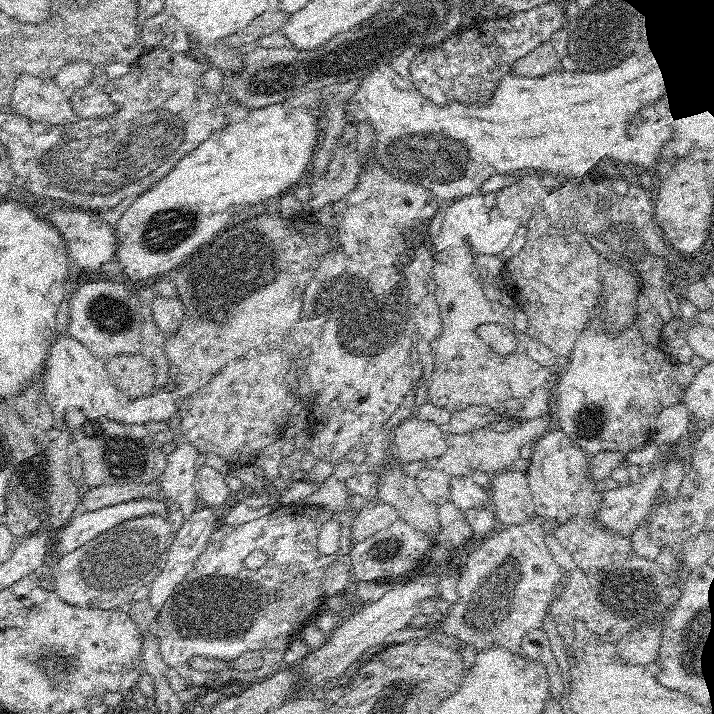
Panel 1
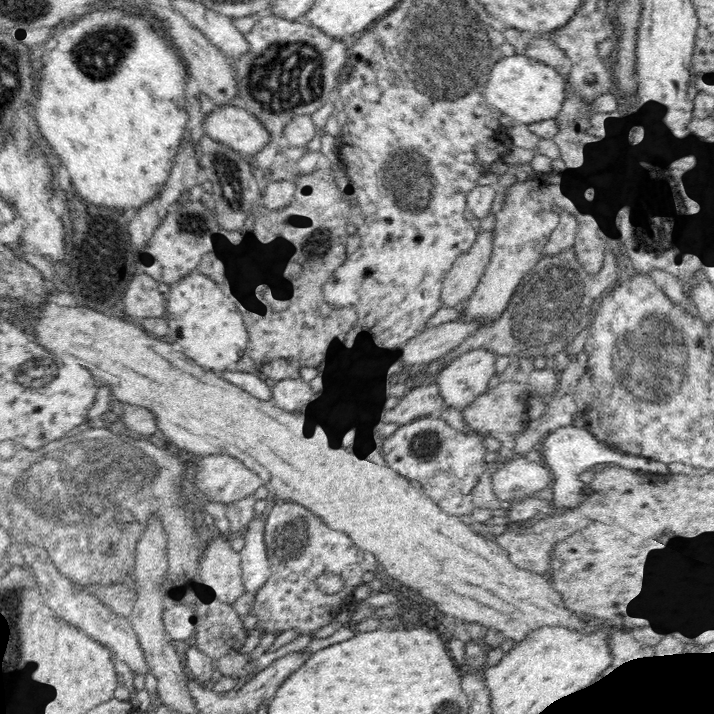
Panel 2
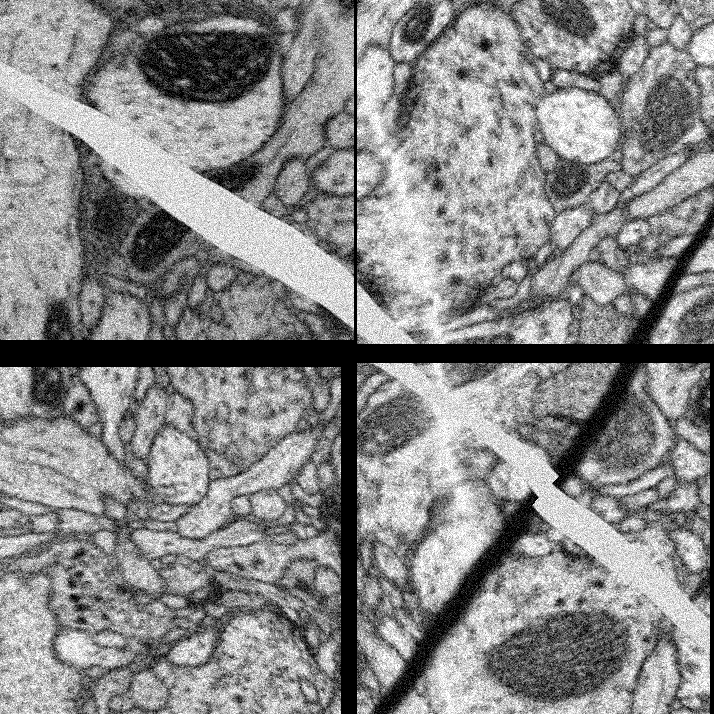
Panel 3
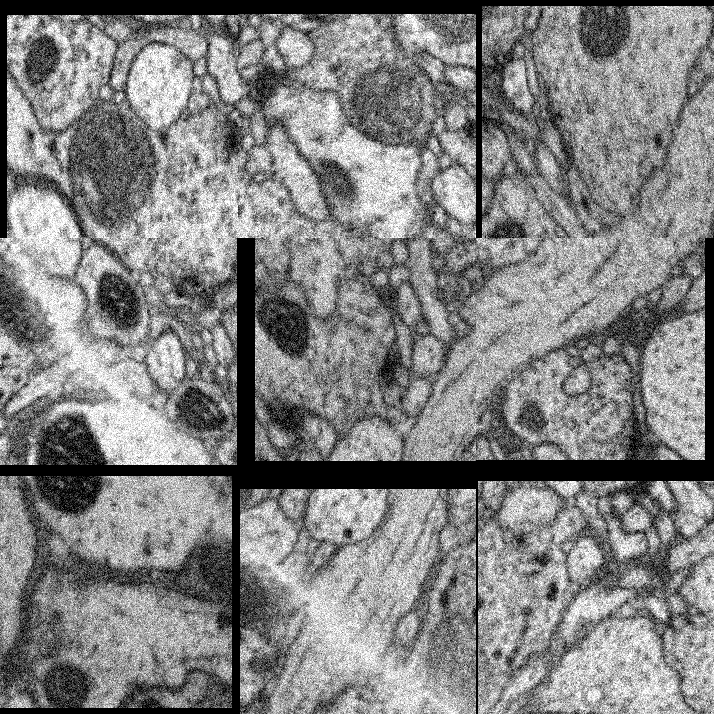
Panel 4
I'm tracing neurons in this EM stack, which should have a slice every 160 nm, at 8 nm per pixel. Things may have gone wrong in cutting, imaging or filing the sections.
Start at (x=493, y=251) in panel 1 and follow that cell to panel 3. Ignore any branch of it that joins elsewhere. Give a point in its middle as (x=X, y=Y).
(x=583, y=127)

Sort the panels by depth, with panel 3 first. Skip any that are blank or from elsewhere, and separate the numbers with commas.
3, 4, 2, 1

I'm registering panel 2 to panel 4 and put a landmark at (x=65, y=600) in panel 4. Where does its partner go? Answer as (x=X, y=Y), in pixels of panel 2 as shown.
(x=8, y=66)

